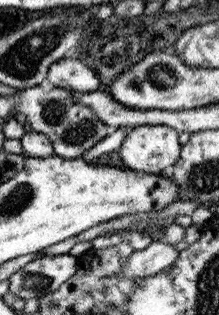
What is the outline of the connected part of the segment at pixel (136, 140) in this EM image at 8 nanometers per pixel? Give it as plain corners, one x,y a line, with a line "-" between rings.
141,125
127,131
117,151
124,167
134,172
167,173
180,152
177,136
165,125

